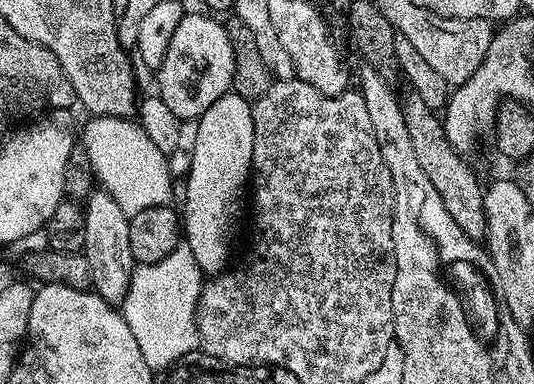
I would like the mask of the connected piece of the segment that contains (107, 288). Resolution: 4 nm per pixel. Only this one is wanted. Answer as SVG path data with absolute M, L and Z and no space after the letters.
M105 189L93 190L82 206L86 217L86 241L82 254L86 261L90 261L92 287L106 302L113 305L123 304L133 270L137 266L130 249L130 216L122 211L121 206Z

